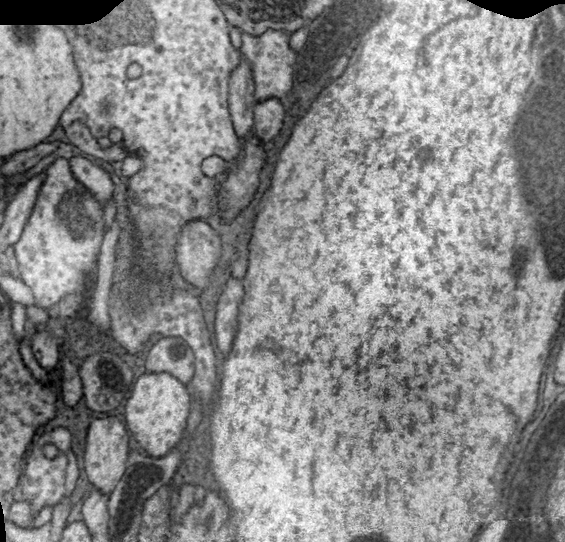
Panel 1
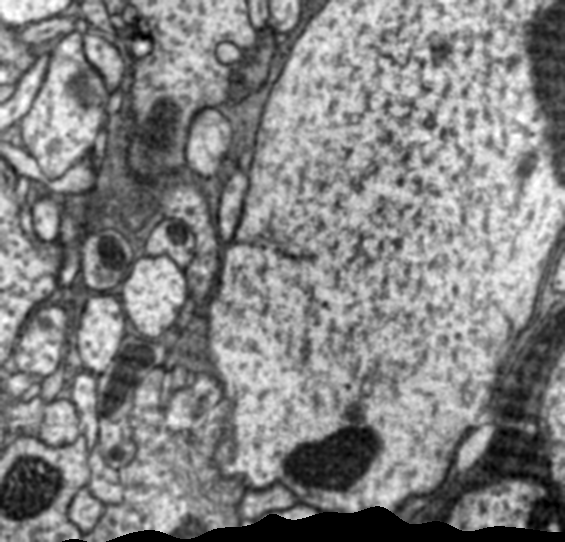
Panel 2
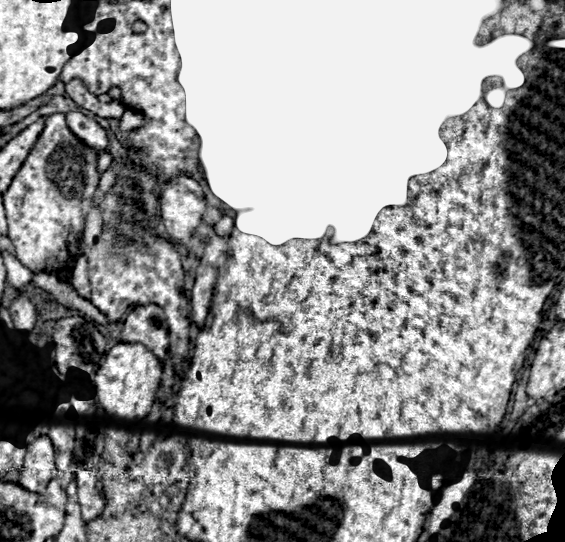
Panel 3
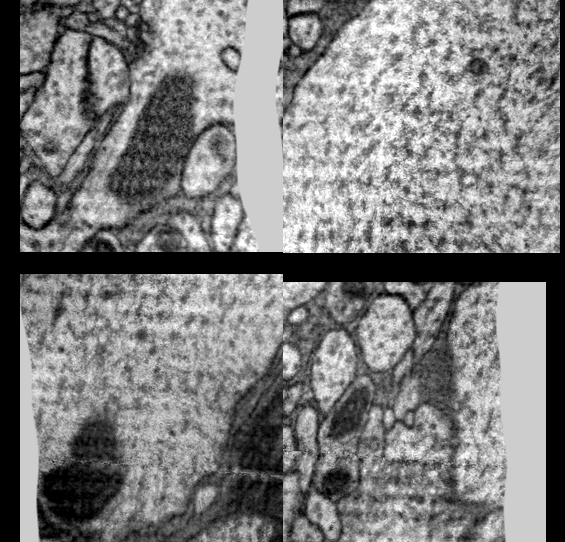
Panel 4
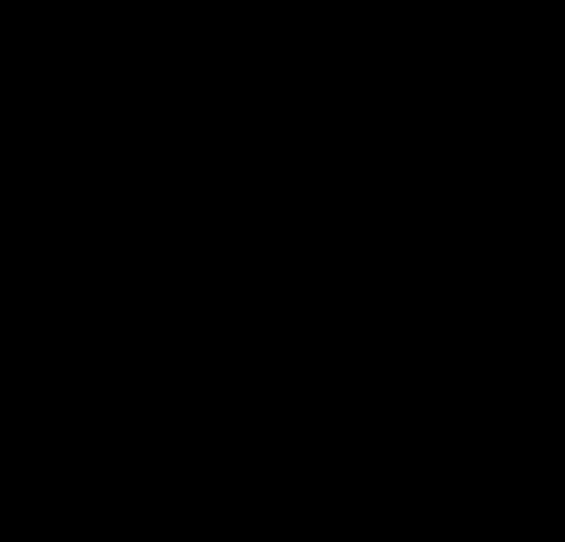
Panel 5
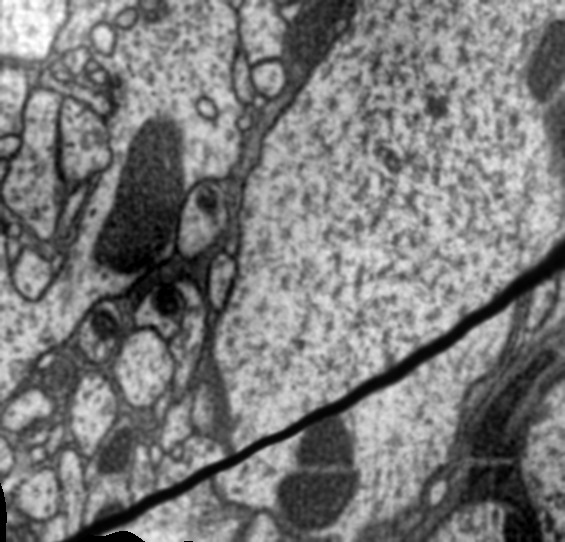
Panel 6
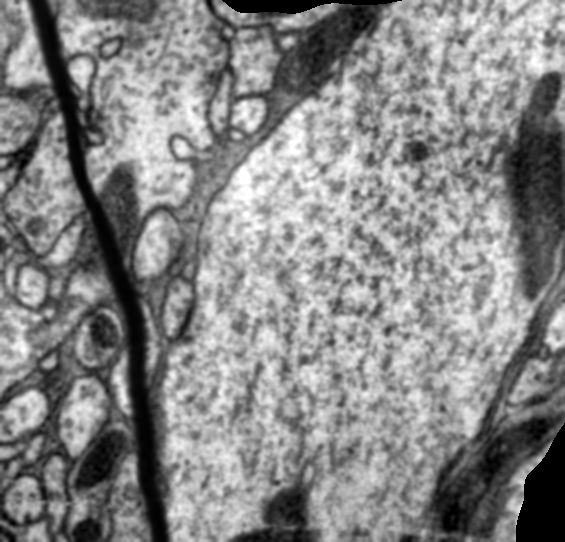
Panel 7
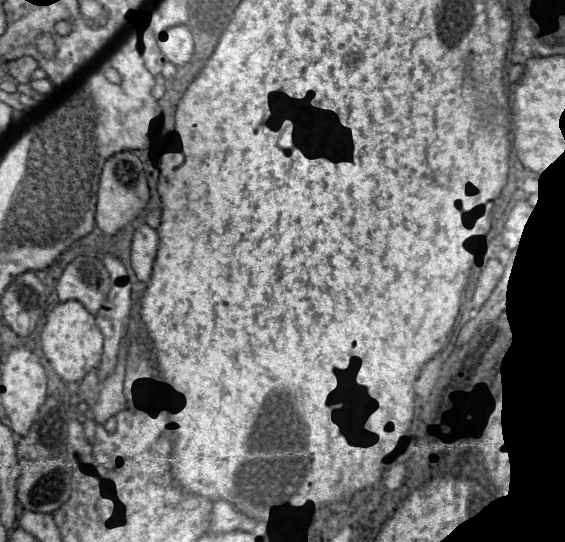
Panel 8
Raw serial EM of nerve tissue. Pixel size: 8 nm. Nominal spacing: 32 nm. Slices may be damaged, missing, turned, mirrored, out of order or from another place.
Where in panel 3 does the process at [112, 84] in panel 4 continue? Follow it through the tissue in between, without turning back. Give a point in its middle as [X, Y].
[95, 135]

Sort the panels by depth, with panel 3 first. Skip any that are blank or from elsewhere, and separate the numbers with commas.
3, 1, 2, 7, 4, 6, 8

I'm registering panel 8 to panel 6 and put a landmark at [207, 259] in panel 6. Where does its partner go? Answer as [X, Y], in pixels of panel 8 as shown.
[129, 229]

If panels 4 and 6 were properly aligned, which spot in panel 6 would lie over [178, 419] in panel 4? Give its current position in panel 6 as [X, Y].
[410, 414]

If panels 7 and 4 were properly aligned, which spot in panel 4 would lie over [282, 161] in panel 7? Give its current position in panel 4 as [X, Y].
[336, 76]

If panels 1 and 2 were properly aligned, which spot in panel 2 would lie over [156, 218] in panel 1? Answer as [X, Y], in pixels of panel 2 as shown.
[166, 100]

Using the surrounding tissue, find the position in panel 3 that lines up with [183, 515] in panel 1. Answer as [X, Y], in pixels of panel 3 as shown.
[147, 444]

